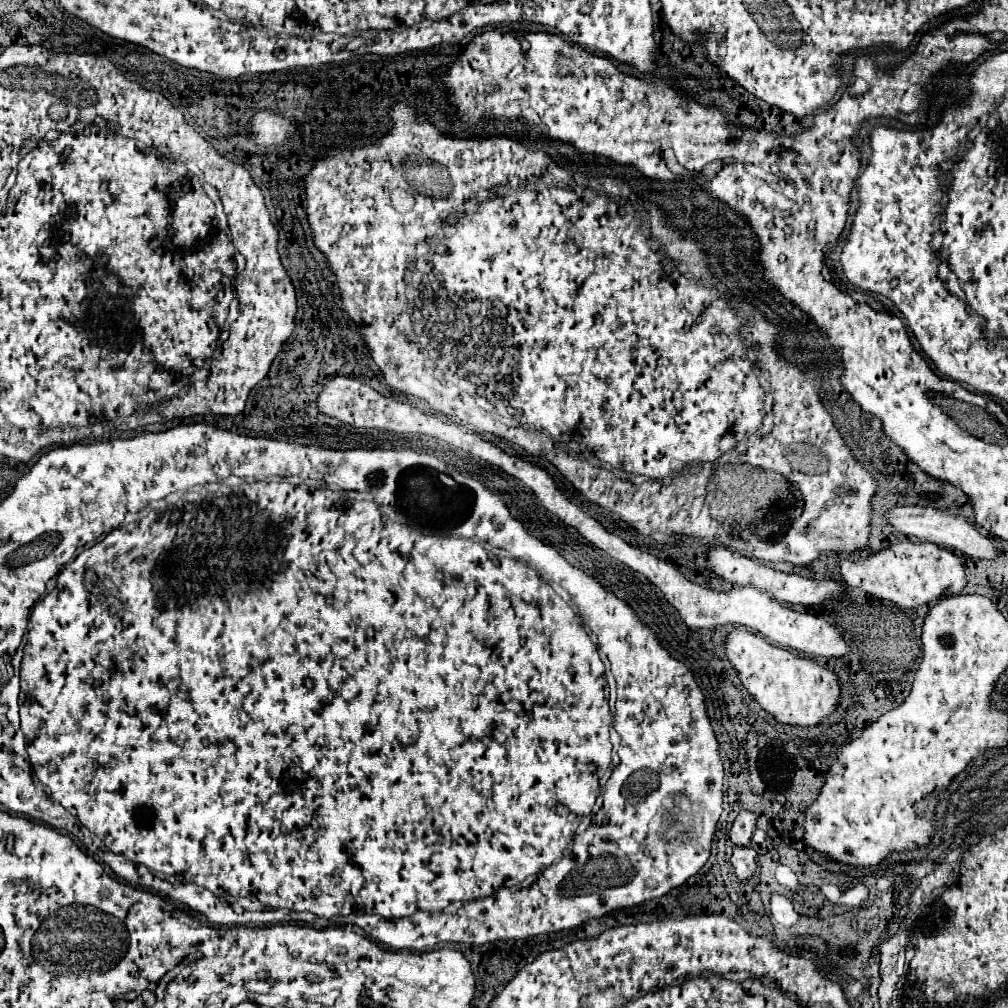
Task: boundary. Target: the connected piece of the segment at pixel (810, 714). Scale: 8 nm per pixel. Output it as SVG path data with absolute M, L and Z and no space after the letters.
M733 628L725 640L725 656L737 672L745 690L779 724L805 728L819 726L839 706L841 682L835 672L825 666L819 666L807 656L799 656L781 646L773 646L753 632Z

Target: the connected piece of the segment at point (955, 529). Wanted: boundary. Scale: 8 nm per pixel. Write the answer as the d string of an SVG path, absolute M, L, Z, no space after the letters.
M897 506L893 510L889 510L887 520L905 536L911 538L923 538L923 542L933 542L937 546L945 546L957 554L965 554L971 558L981 558L981 560L993 560L997 558L1001 552L995 546L995 542L983 534L979 534L979 530L967 522L965 516L953 516L947 514L943 510L931 508L931 506Z

